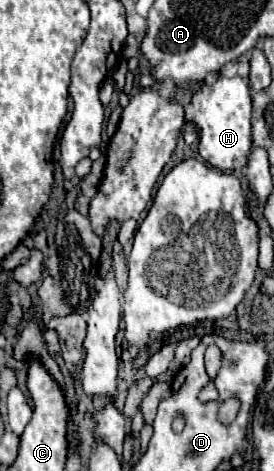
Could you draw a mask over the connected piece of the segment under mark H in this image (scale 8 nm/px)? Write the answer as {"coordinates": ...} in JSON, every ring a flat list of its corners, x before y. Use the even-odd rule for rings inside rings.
{"coordinates":[[219,76,211,86,203,84,201,90,193,94,191,106,193,106,193,122,199,128,199,154,219,170,241,172,243,162,247,162,247,150,251,150,251,94,247,82,241,76,233,78]]}

